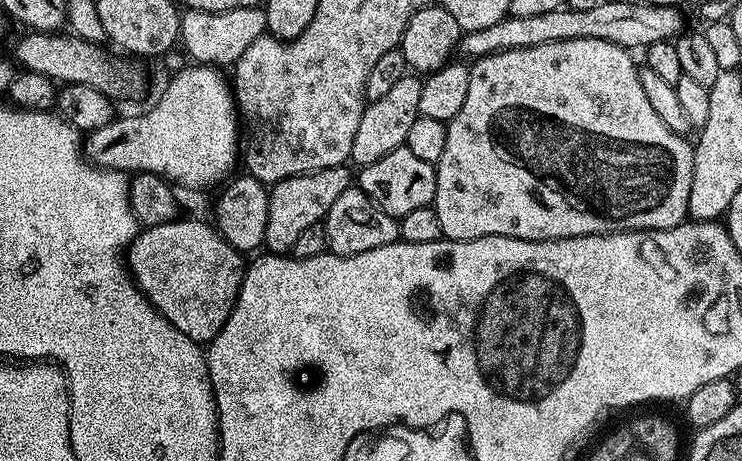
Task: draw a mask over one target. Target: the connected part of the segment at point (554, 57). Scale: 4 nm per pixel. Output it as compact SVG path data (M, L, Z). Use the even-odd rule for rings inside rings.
M570 38L566 42L546 42L542 46L530 46L518 50L506 50L495 52L489 56L479 57L469 67L470 87L466 90L466 103L458 114L454 114L452 120L447 121L446 146L442 149L442 158L434 166L436 170L436 198L434 207L438 219L442 222L442 234L446 240L473 240L474 238L490 238L501 236L502 238L518 238L519 240L561 240L562 238L578 238L579 236L601 236L607 232L657 232L663 228L673 228L685 223L688 216L688 199L690 198L690 186L692 185L692 154L693 145L685 137L680 136L662 118L658 118L656 111L650 107L650 101L642 90L640 81L640 68L632 61L633 53L627 48L618 46L614 42L602 42L598 38Z

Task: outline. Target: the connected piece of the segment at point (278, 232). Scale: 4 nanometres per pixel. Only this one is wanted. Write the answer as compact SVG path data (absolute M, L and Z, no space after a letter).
M351 167L323 168L317 172L307 172L294 178L280 180L271 185L268 201L270 214L266 217L266 238L264 248L272 254L291 253L295 240L304 233L309 226L321 223L324 215L334 206L342 190L353 187L354 172Z

